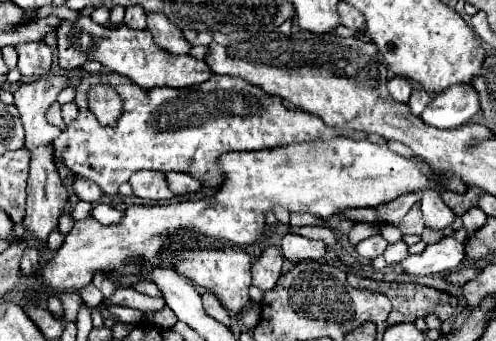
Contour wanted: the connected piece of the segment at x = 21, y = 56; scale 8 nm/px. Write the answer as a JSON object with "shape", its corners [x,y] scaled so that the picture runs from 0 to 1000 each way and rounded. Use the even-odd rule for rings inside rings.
{"shape":[[[44,126],[36,144],[36,208],[44,226],[89,226],[105,196],[105,144],[85,126]]]}

